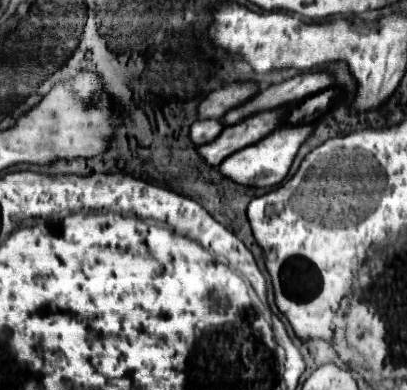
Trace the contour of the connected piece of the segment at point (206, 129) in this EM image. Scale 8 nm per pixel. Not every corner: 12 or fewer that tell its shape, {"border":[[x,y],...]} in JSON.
{"border":[[200,119],[190,127],[198,145],[214,141],[224,129],[220,119]]}

